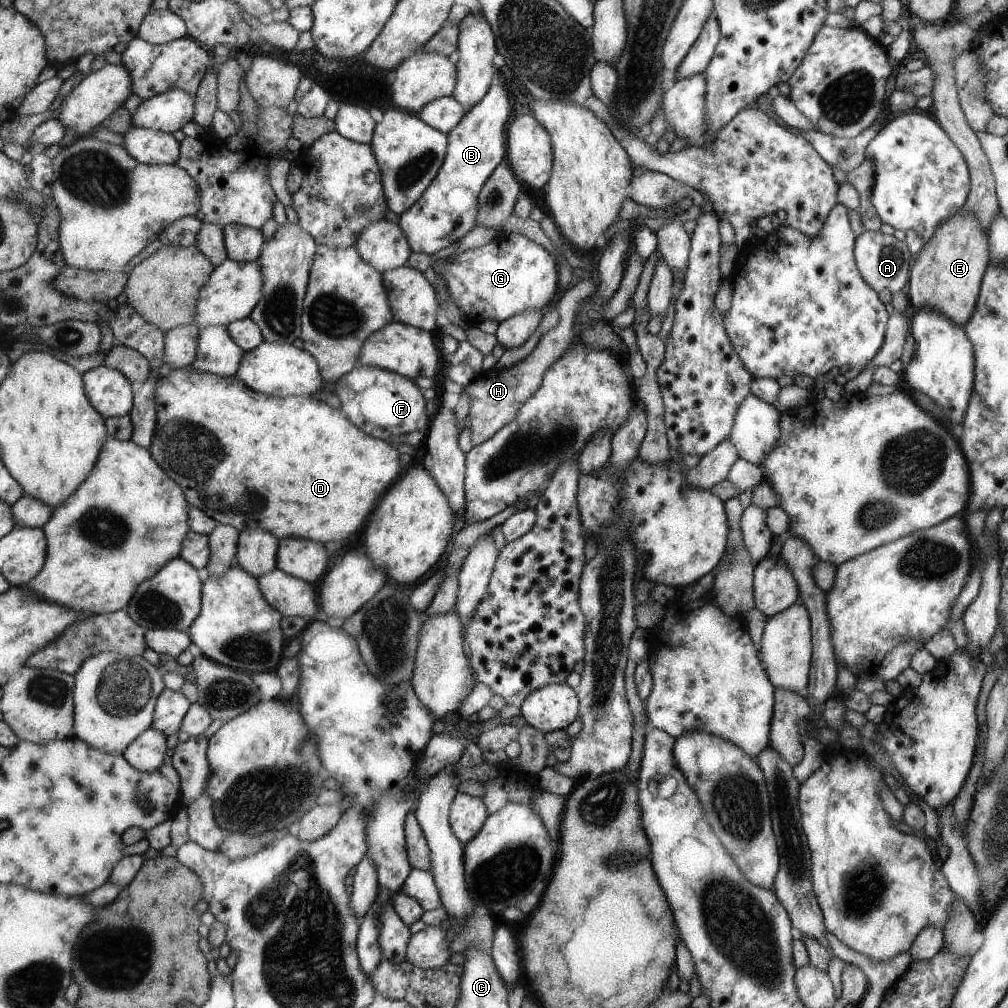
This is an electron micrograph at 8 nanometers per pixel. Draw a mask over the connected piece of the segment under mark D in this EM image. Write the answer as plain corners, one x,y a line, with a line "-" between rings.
163,365
161,375
155,382
153,402
155,402
155,432
153,432
148,451
152,453
156,463
164,472
180,485
189,505
203,512
205,516
213,518
215,522
232,526
238,530
261,528
265,532
273,533
273,536
278,539
301,536
302,539
309,538
319,544
339,542
339,540
347,538
349,534
353,534
359,526
363,526
367,514
375,508
379,496
385,494
385,490
399,478
397,452
391,450
385,442
381,442
381,439
371,437
368,433
358,429
344,413
339,409
329,407
325,401
316,401
308,396
287,396
285,398
263,396
253,392
245,384
241,384
241,380
237,380
235,375
215,376
215,374
193,372
193,368
189,368
189,366
170,368

